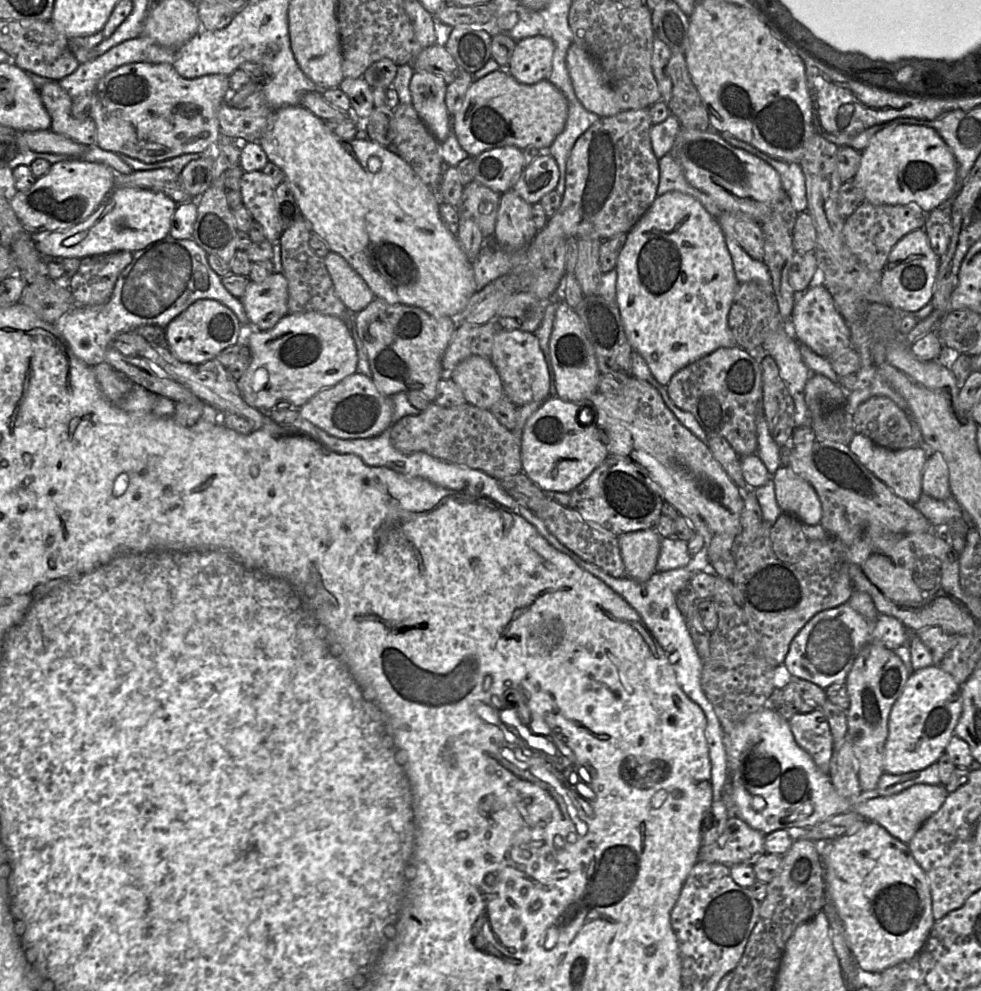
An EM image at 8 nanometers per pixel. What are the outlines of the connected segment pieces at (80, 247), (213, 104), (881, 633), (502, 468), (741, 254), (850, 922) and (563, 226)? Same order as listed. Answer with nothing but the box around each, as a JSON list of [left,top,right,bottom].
[[33,187,178,258],[91,62,231,163],[782,603,914,690],[389,402,523,480],[725,236,772,288],[819,822,935,973],[524,108,660,271]]

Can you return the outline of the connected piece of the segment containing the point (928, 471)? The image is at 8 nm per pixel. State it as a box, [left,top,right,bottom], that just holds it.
[922,449,951,500]

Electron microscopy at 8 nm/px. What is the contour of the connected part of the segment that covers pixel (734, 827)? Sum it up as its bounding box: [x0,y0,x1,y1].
[699,816,766,868]

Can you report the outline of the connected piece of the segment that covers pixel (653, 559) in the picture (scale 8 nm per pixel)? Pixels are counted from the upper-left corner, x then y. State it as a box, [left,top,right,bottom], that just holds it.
[618,528,661,583]

